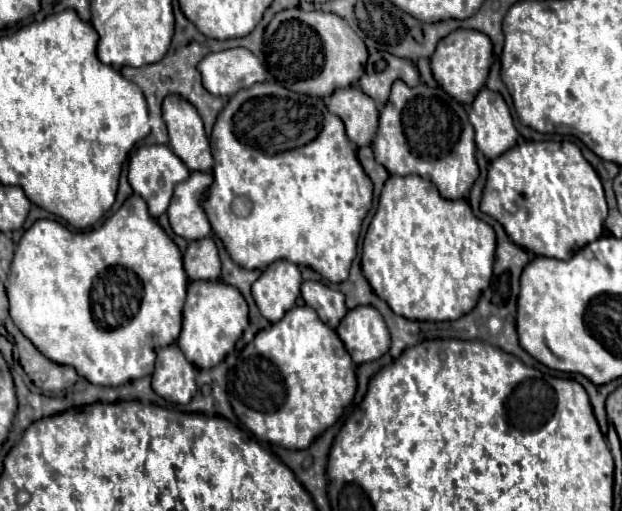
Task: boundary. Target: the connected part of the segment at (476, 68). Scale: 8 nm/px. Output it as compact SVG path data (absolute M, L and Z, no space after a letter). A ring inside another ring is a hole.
M457 29L443 37L431 55L431 71L435 81L459 103L471 103L477 95L477 91L485 85L489 67L491 67L491 55L493 45L491 39L475 29Z

